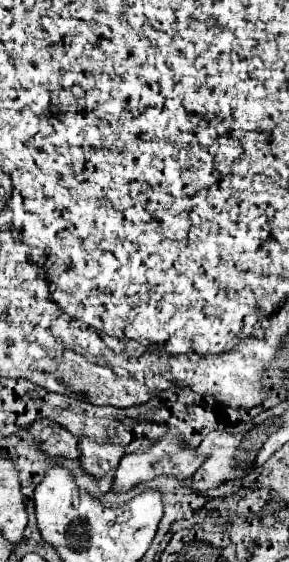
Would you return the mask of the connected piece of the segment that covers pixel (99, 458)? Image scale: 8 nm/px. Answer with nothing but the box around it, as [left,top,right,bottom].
[79,437,123,493]

